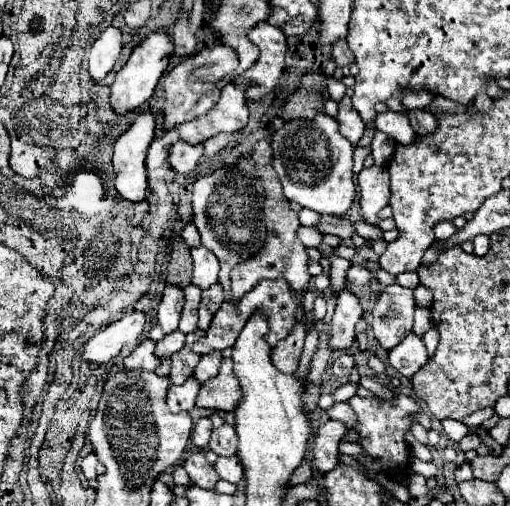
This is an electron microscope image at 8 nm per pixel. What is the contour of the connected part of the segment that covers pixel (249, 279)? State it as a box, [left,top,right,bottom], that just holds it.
[231,139,311,299]

